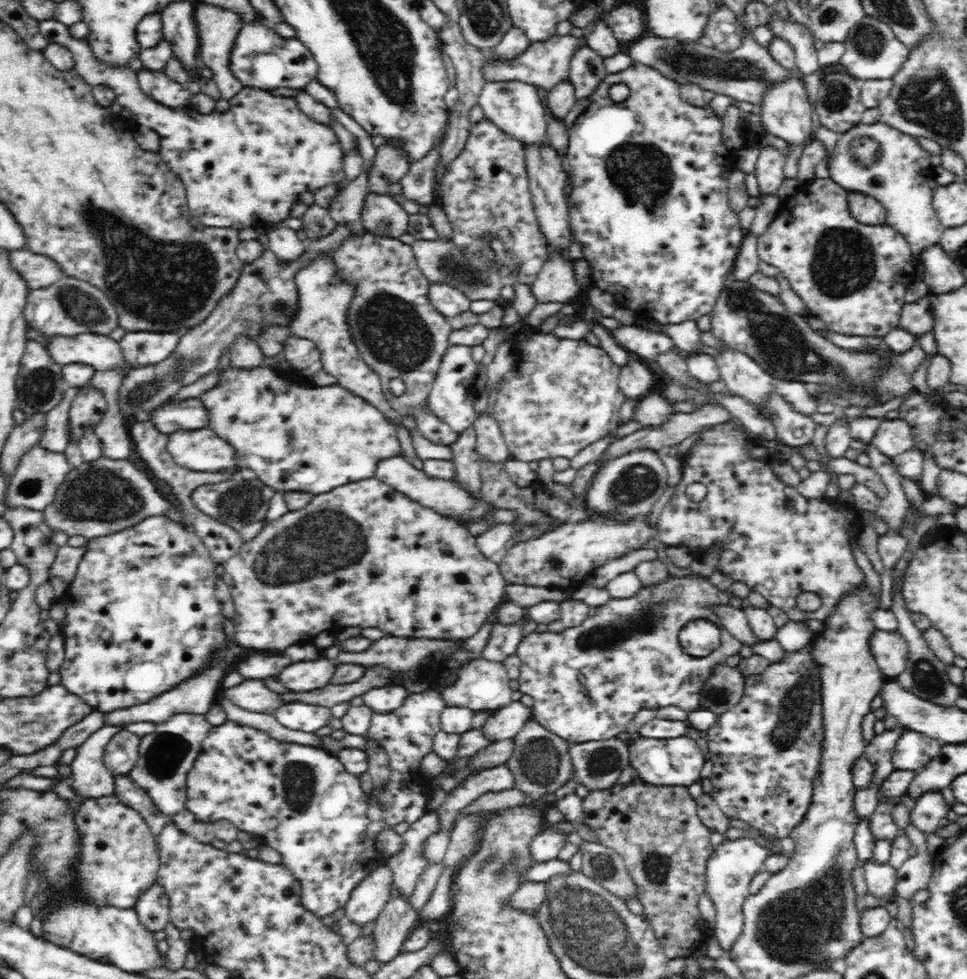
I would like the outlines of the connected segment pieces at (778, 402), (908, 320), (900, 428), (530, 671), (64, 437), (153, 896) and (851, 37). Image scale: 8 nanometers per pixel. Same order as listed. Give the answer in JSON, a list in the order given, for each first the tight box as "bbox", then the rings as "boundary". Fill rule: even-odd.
[{"bbox":[769,393,817,447],"boundary":[[[774,393],[769,397],[769,408],[772,408],[772,422],[776,427],[778,443],[799,447],[810,443],[817,424],[811,415],[796,412],[789,402]]]},{"bbox":[899,293,934,337],"boundary":[[[932,293],[925,295],[918,301],[905,303],[900,315],[899,326],[913,334],[921,337],[934,328],[934,311],[930,307]]]},{"bbox":[871,418,912,458],"boundary":[[[884,418],[871,442],[878,450],[892,458],[912,449],[910,427],[905,420]]]},{"bbox":[517,576,742,743],"boundary":[[[672,576],[666,582],[643,586],[632,597],[615,597],[604,606],[590,608],[591,615],[578,627],[566,628],[560,634],[533,632],[517,646],[521,673],[517,678],[520,693],[534,699],[534,720],[548,731],[570,743],[583,743],[619,737],[640,709],[660,709],[674,705],[682,710],[700,709],[703,682],[712,676],[716,664],[739,654],[742,643],[723,627],[716,608],[730,605],[730,596],[710,584],[708,578]],[[692,620],[708,620],[720,628],[718,648],[708,656],[695,657],[684,652],[679,642],[680,630]]]},{"bbox":[38,386,80,453],"boundary":[[[79,386],[68,387],[63,394],[61,403],[47,412],[46,430],[40,438],[38,445],[40,447],[52,451],[63,453],[67,444],[70,442],[67,434],[67,417],[71,402],[76,398],[76,394],[80,392]]]},{"bbox":[133,882,171,933],"boundary":[[[156,882],[142,894],[133,907],[141,917],[142,924],[153,933],[164,930],[166,924],[171,920],[169,898],[163,887]]]},{"bbox":[839,16,909,82],"boundary":[[[873,16],[862,17],[847,34],[845,51],[839,63],[846,68],[846,72],[860,82],[864,80],[892,79],[902,65],[909,59],[909,48],[896,38],[893,30],[881,20]]]}]

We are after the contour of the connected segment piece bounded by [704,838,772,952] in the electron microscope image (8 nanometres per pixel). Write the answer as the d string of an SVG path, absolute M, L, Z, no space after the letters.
M738 838L738 840L729 840L725 839L720 845L716 845L710 858L707 862L706 876L708 876L708 882L705 884L704 892L712 900L715 909L715 924L714 924L714 933L713 937L718 940L720 948L723 948L725 952L728 952L730 948L733 947L734 942L743 929L743 912L742 912L742 903L745 899L746 893L748 892L748 886L752 882L752 878L757 872L764 870L763 862L764 859L772 852L764 847L756 844L752 838Z

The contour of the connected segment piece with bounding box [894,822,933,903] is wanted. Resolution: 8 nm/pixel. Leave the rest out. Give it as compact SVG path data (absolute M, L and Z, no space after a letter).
M911 822L901 834L907 834L911 844L916 847L917 854L908 857L900 868L897 868L895 892L898 896L912 901L912 896L918 890L926 889L929 878L933 873L933 854L927 849L927 836L920 832Z

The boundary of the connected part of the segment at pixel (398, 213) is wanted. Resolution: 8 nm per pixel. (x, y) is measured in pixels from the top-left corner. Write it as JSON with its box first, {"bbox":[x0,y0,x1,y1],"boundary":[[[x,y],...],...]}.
{"bbox":[361,191,409,239],"boundary":[[[369,191],[361,220],[366,232],[397,239],[407,233],[409,215],[402,208],[400,199]]]}

